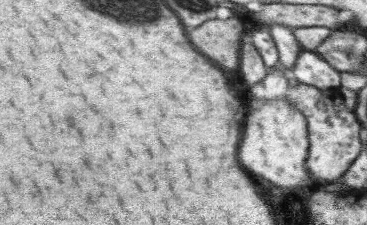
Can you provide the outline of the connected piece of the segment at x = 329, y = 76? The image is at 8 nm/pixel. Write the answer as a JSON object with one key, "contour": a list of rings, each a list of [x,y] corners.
{"contour":[[[304,50],[290,75],[295,77],[301,84],[326,90],[339,89],[342,85],[342,72],[332,66],[317,51]]]}

